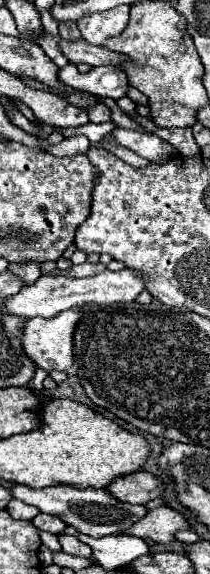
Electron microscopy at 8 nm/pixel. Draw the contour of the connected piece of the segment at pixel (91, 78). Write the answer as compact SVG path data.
M67 64L59 70L59 80L73 88L73 90L85 90L95 96L109 96L113 100L125 96L127 92L127 76L117 66L99 66L91 68L87 74L79 74L77 66Z

